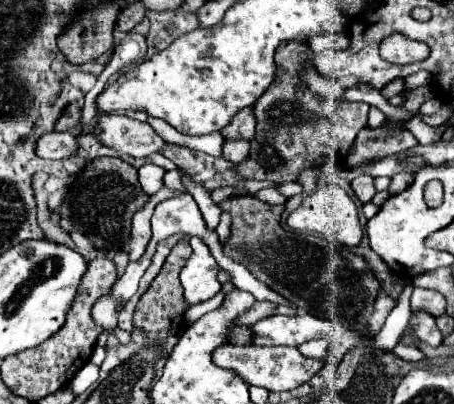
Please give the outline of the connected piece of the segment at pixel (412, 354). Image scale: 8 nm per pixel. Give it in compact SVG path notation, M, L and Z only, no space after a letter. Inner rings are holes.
M399 342L399 344L393 348L393 352L395 352L399 358L403 358L403 360L423 360L423 358L425 358L419 348L413 348L411 344L405 346L403 342Z

